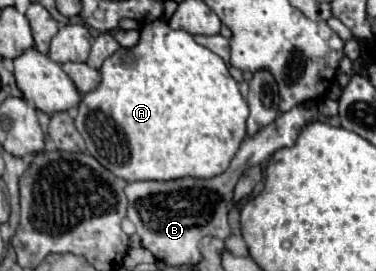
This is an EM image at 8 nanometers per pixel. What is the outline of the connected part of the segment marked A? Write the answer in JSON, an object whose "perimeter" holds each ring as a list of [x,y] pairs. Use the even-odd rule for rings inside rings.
{"perimeter":[[[159,18],[159,20],[155,20],[151,24],[145,24],[141,28],[141,40],[139,40],[137,46],[133,46],[133,48],[119,48],[113,56],[109,56],[103,62],[99,86],[95,90],[91,90],[89,94],[85,94],[81,98],[81,102],[79,102],[79,112],[77,112],[77,118],[75,118],[75,128],[83,136],[89,154],[97,156],[97,160],[101,160],[101,164],[105,164],[105,168],[109,168],[109,172],[113,172],[115,176],[119,176],[119,178],[123,178],[127,182],[137,182],[137,180],[177,180],[177,178],[185,178],[185,176],[213,178],[213,176],[225,172],[225,168],[229,166],[231,158],[239,150],[241,140],[247,136],[245,134],[245,120],[247,120],[247,116],[249,116],[247,102],[241,96],[239,84],[229,74],[227,64],[223,62],[223,58],[217,56],[215,52],[211,52],[209,48],[197,44],[189,32],[173,30],[173,28],[169,28],[169,24],[163,18]]]}

